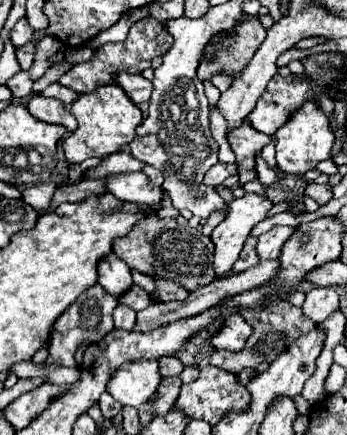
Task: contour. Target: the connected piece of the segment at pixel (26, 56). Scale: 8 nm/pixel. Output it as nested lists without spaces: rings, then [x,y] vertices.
[[[30,42],[28,46],[16,48],[16,56],[18,56],[18,62],[20,62],[22,70],[28,70],[28,66],[32,64],[32,58],[34,58],[34,44],[36,44],[36,42]]]

